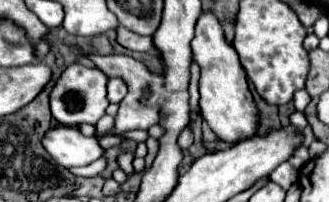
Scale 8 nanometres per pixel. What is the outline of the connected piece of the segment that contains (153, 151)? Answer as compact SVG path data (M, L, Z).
M149 137L145 143L146 143L147 149L148 149L147 154L144 157L145 169L149 169L154 161L154 158L157 155L157 152L159 149L159 142L158 142L158 140L154 139L152 137Z

